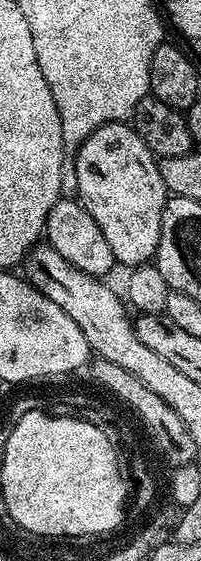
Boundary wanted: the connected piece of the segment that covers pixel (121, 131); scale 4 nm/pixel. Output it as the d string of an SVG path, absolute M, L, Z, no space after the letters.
M113 121L88 135L81 147L73 154L72 168L78 184L77 200L96 219L96 227L104 231L104 239L108 239L108 247L112 247L112 255L119 266L133 267L145 265L155 260L160 243L160 223L164 215L164 203L167 199L166 184L160 179L158 170L159 158L140 139L133 124Z

